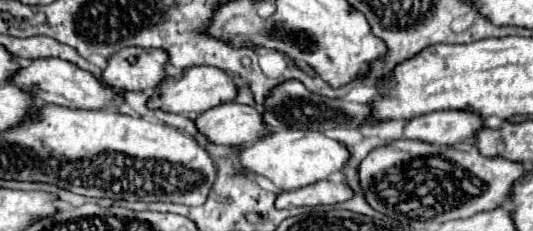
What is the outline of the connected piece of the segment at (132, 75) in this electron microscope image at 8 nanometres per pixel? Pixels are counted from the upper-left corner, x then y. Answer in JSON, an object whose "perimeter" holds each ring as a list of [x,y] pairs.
{"perimeter":[[[123,48],[109,58],[103,80],[115,88],[151,90],[167,78],[167,62],[169,54],[161,48]]]}

